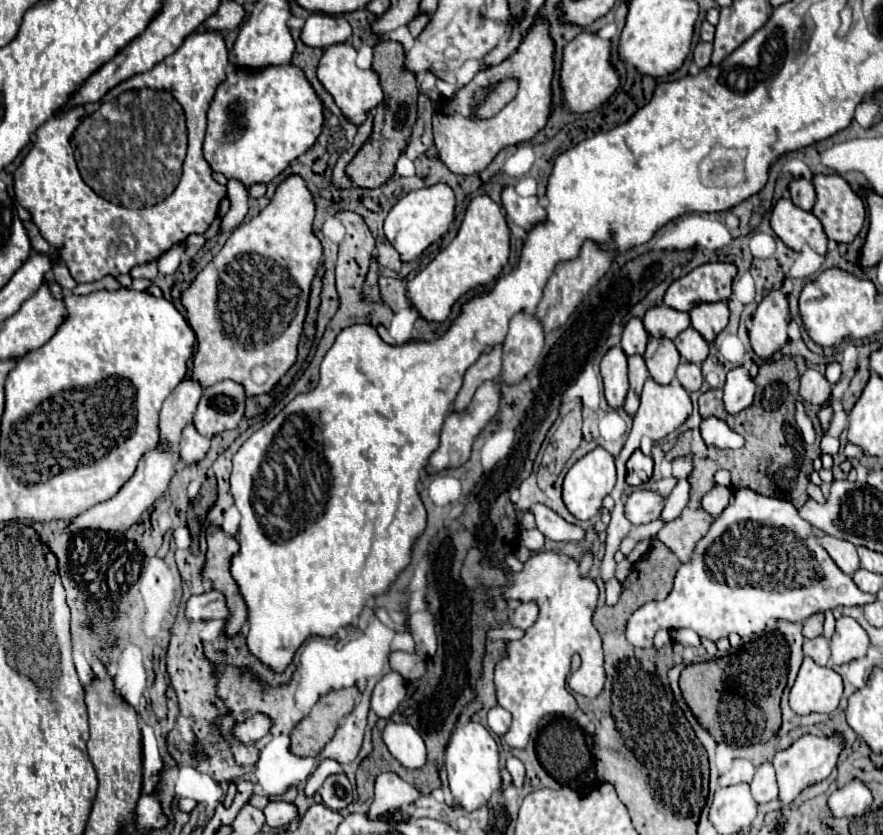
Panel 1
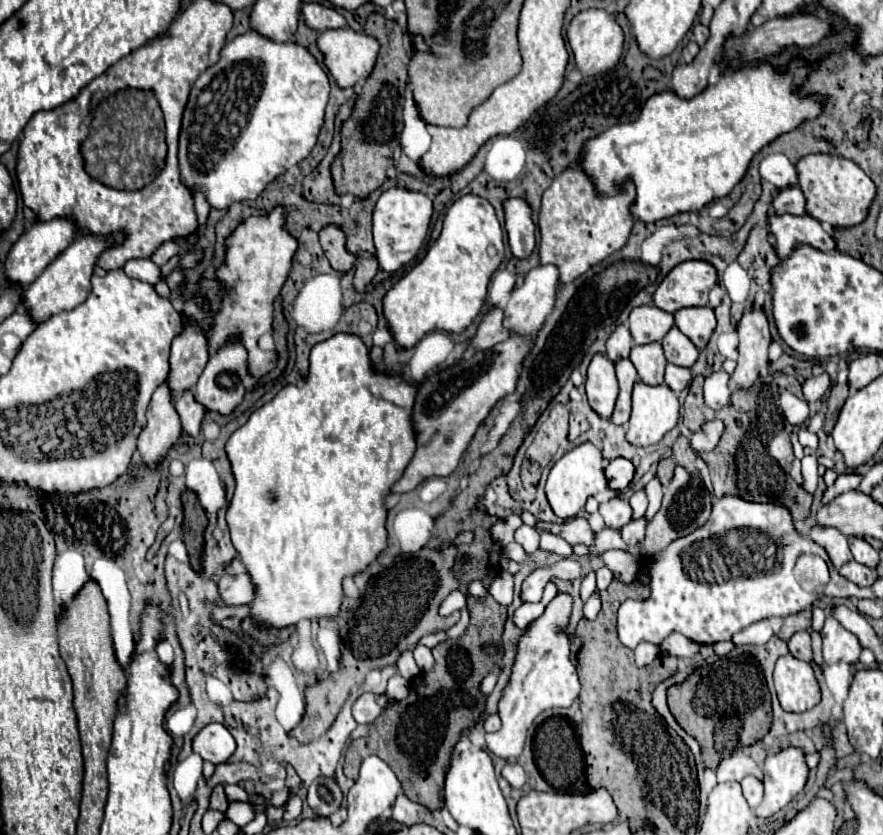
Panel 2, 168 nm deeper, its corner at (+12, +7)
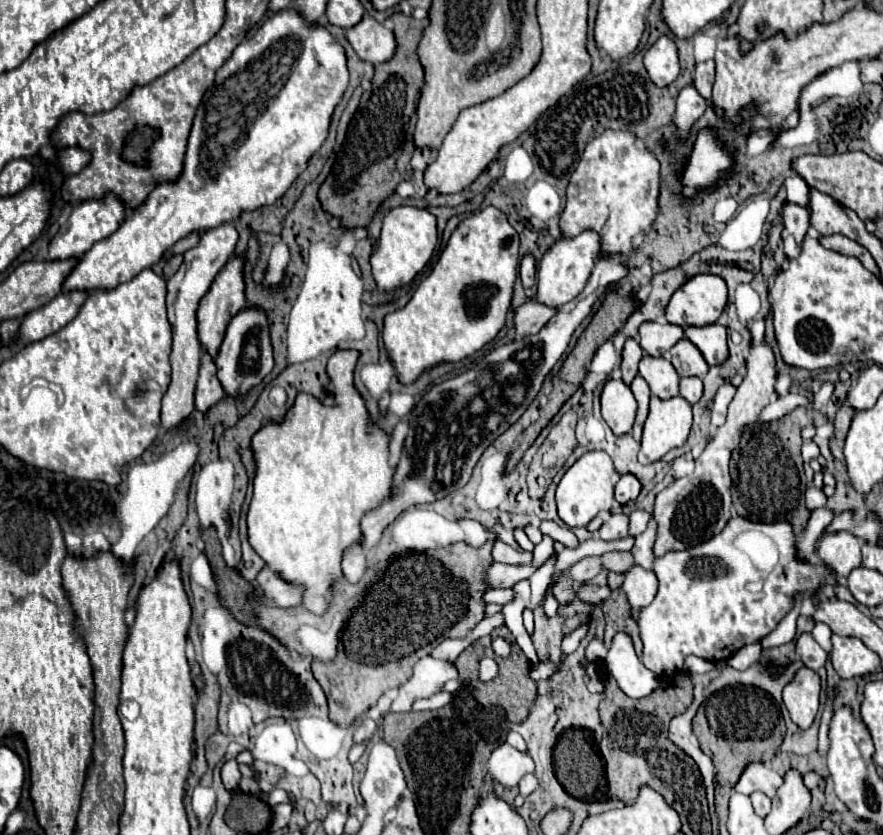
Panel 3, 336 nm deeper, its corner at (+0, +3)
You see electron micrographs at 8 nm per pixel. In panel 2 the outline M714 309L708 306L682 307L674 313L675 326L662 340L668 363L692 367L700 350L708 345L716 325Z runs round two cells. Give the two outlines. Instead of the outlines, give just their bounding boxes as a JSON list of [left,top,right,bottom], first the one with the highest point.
[[674,306,716,350],[662,326,700,367]]

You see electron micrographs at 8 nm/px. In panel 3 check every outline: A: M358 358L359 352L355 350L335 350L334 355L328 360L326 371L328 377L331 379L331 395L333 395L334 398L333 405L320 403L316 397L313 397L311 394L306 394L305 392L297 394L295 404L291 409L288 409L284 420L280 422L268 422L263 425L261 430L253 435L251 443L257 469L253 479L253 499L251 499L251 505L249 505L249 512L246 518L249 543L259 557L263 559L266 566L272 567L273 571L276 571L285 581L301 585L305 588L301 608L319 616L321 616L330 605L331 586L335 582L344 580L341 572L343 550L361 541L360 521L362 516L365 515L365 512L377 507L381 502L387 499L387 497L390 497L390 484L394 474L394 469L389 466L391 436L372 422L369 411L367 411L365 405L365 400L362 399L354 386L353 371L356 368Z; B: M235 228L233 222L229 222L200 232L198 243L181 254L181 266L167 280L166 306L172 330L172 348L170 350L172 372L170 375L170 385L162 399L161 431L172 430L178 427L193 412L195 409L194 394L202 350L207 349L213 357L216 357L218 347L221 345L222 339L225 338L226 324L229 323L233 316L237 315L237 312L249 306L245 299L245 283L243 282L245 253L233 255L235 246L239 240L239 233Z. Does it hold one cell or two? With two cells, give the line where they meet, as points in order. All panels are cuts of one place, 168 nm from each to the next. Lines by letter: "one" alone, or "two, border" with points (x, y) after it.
A: one
B: two, border (232, 253), (212, 278), (196, 310), (197, 336), (202, 349)

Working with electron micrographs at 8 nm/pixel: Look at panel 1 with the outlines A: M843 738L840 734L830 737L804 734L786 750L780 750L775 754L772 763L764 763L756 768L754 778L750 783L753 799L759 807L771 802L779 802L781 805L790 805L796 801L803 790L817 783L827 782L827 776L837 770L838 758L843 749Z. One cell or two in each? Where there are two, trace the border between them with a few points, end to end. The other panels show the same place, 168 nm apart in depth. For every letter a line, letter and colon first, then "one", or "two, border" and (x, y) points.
A: two, border (772, 763), (777, 785), (777, 801)

